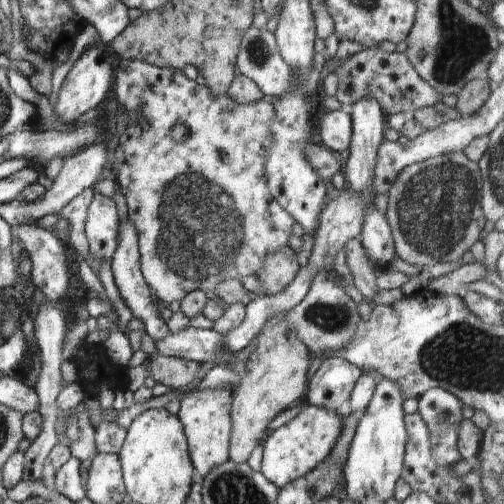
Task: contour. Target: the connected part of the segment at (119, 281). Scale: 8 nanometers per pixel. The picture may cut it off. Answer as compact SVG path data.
M130 220L120 222L119 225L119 240L117 240L117 248L114 252L113 258L109 262L111 265L111 272L114 278L114 283L120 297L126 302L126 306L132 310L133 318L142 320L145 332L152 337L155 342L164 340L170 334L167 323L161 318L161 314L157 312L151 304L152 296L148 284L144 281L140 265L140 244L138 244L138 232L134 228L134 224Z

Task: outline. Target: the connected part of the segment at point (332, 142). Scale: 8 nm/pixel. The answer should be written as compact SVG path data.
M344 107L337 111L325 111L320 121L320 140L335 154L344 156L352 134L349 110Z

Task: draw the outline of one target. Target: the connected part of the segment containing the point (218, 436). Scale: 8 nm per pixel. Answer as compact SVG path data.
M197 390L192 394L185 395L180 401L178 419L184 426L184 433L188 440L188 451L192 466L203 478L206 477L216 466L221 466L229 460L229 443L231 438L231 404L233 390Z

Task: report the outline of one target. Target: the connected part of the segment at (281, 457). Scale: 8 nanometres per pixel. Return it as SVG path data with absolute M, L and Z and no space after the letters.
M307 404L292 422L275 429L265 439L262 444L264 457L261 474L280 490L290 482L312 472L316 466L329 459L342 430L340 420L336 411Z

